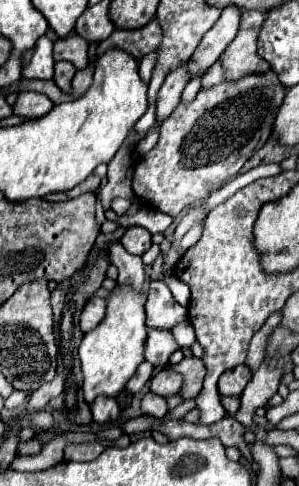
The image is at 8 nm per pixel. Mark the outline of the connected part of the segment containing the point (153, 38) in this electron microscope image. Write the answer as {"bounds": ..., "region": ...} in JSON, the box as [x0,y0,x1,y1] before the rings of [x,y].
{"bounds":[98,21,162,59],"region":[[[150,21],[146,27],[136,29],[136,31],[126,31],[126,29],[114,29],[114,33],[98,45],[98,55],[108,51],[110,47],[120,47],[126,49],[130,55],[136,59],[142,59],[146,53],[152,53],[162,41],[162,29],[154,21]]]}

